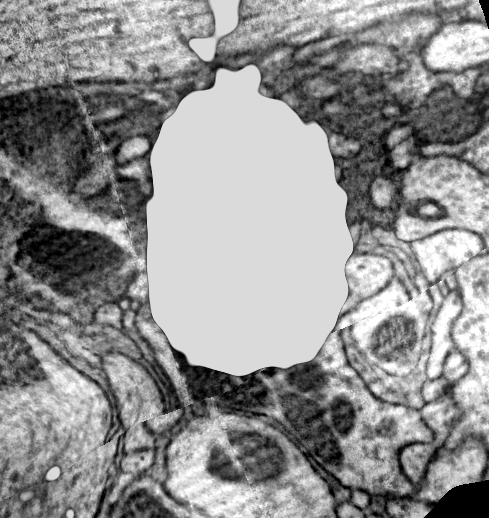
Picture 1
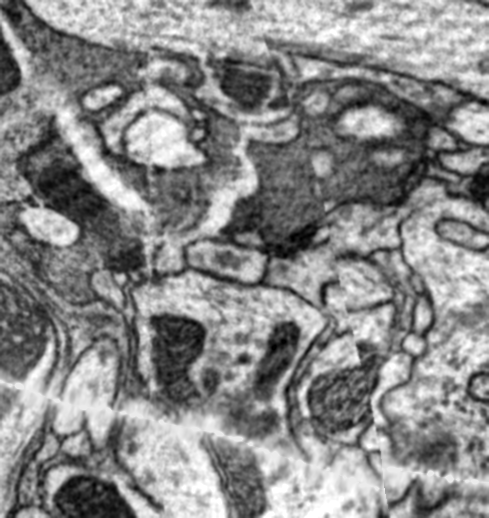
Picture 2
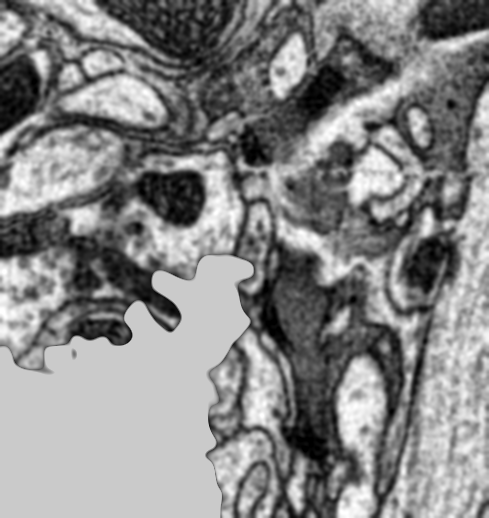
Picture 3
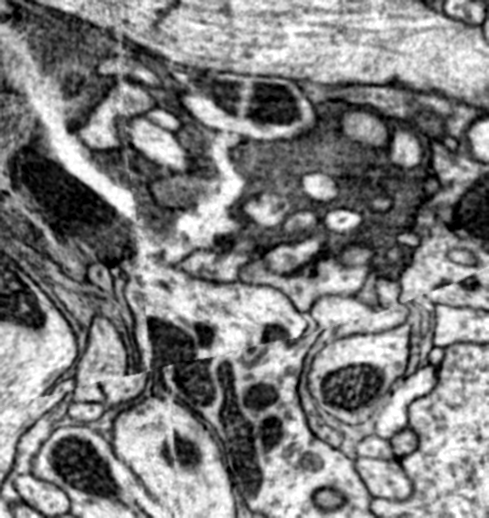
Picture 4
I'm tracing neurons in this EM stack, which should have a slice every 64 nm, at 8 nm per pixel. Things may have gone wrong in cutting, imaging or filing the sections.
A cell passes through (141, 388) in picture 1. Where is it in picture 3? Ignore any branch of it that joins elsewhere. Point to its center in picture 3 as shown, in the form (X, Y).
(130, 102)

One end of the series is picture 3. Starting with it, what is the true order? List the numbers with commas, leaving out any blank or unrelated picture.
3, 2, 4, 1

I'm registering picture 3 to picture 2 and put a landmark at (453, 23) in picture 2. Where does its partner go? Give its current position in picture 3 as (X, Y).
(452, 498)

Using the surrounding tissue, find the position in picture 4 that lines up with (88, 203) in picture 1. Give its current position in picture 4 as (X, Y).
(94, 152)

